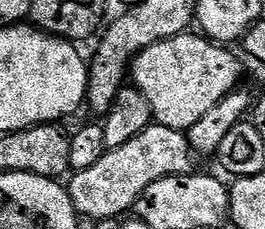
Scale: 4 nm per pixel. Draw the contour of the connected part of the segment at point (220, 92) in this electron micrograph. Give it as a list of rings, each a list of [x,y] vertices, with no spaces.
[[[185,33],[150,45],[130,68],[131,82],[150,101],[153,120],[161,127],[187,133],[222,97],[241,86],[240,63],[227,46],[205,39],[203,34]]]

